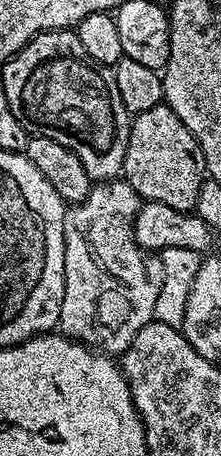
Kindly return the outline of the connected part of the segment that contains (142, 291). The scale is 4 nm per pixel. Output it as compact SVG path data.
M112 179L96 184L91 194L84 201L72 204L63 215L63 238L65 239L65 289L61 299L61 315L59 316L58 332L62 336L70 337L71 340L79 342L80 345L88 346L96 351L102 351L108 355L122 355L131 345L131 340L153 320L155 308L157 307L157 295L161 295L161 283L163 282L163 265L158 256L140 249L135 241L135 213L139 210L141 198L137 191L126 179Z

